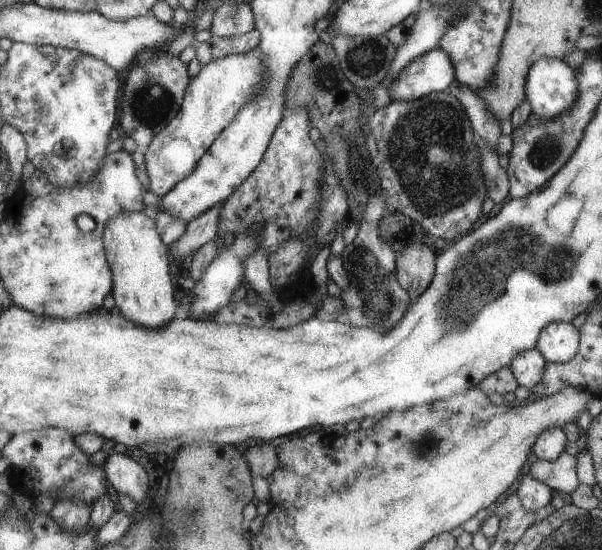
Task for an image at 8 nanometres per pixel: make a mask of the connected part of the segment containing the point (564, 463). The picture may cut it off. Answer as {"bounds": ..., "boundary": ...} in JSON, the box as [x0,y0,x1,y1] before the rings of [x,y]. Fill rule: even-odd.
{"bounds":[529,453,579,494],"boundary":[[[563,453],[553,461],[535,460],[529,465],[529,475],[544,483],[551,491],[571,494],[579,484],[576,458]]]}

